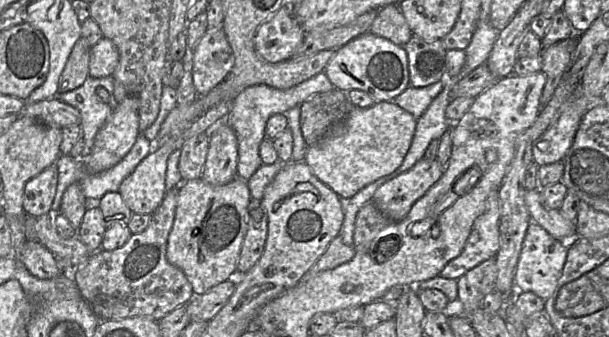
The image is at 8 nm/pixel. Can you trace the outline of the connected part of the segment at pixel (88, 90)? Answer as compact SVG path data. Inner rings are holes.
M88 76L80 87L65 93L58 93L55 98L71 105L80 112L80 127L84 141L80 158L85 158L92 150L96 134L118 104L114 97L112 76L101 78ZM98 87L107 88L109 93L107 103L100 100L96 94Z

